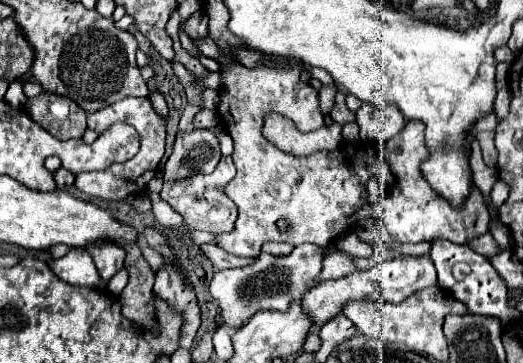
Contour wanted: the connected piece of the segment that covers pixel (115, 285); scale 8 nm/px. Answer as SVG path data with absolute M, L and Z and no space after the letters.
M122 268L120 272L116 272L116 276L114 276L114 278L110 278L110 280L108 280L108 290L110 290L110 292L114 292L114 294L120 294L120 292L124 290L126 282L128 282L128 274L126 274L126 270Z

